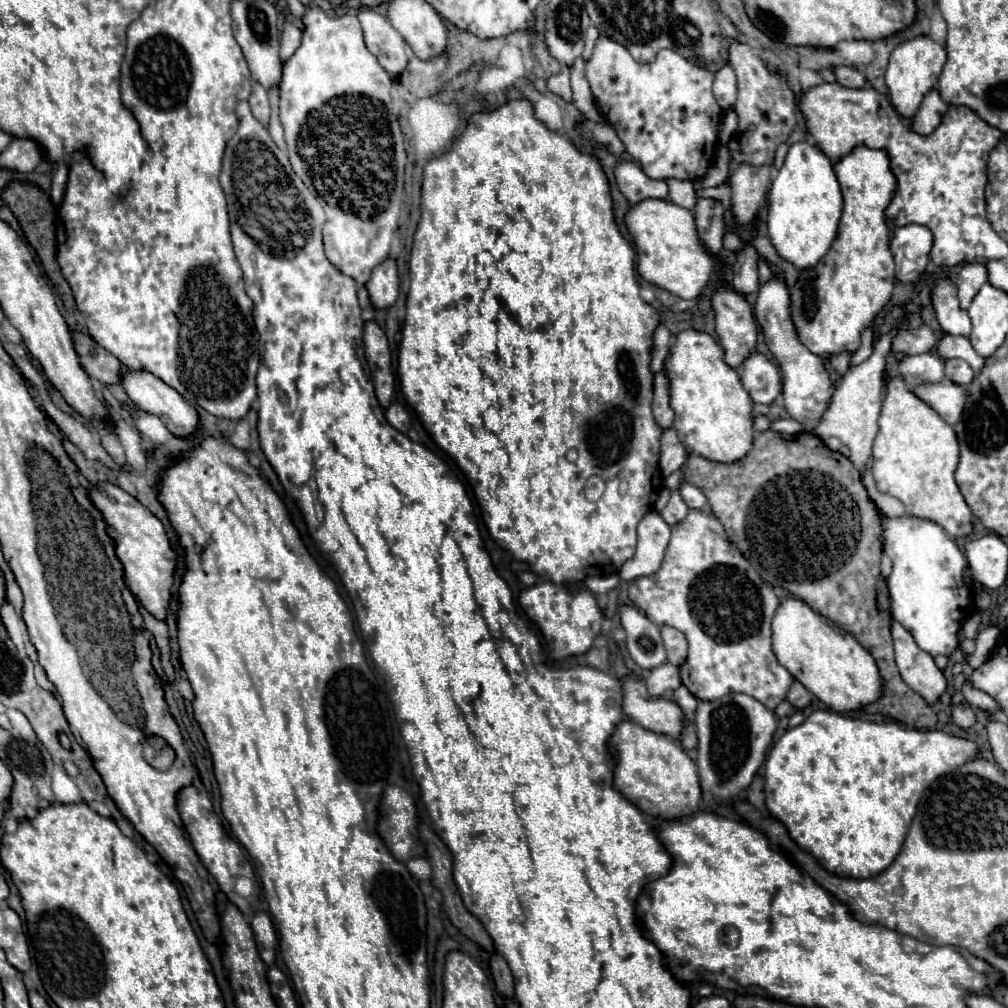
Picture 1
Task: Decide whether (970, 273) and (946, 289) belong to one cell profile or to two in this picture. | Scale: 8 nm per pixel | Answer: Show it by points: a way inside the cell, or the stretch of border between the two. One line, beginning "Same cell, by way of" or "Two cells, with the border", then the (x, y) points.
Two cells, with the border (955, 281), (957, 284), (958, 300), (960, 301), (960, 306), (963, 309), (967, 310)

